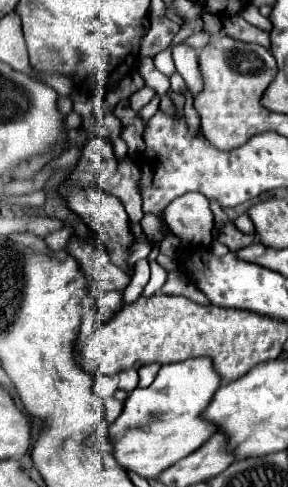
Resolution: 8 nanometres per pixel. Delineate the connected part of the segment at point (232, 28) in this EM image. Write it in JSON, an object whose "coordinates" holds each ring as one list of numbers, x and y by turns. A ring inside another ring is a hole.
{"coordinates":[[232,16,222,24,222,34,230,38,238,38,240,42,250,42,250,44,260,44,270,50,270,38,268,32,248,24,242,16]]}

